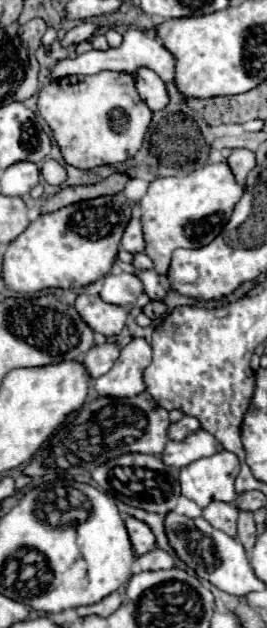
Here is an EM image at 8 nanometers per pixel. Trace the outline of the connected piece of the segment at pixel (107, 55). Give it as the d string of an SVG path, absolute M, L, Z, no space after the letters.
M127 30L123 34L123 44L119 48L109 48L107 52L99 52L99 50L91 50L85 52L77 58L65 58L61 62L57 62L53 66L53 70L49 72L49 78L65 78L65 76L77 76L77 74L97 74L101 70L117 70L117 72L133 72L139 66L147 66L151 70L157 72L157 76L163 82L171 82L173 80L173 72L175 72L175 60L171 56L171 52L167 52L163 48L163 44L157 38L149 38L147 34L143 34L141 30Z

